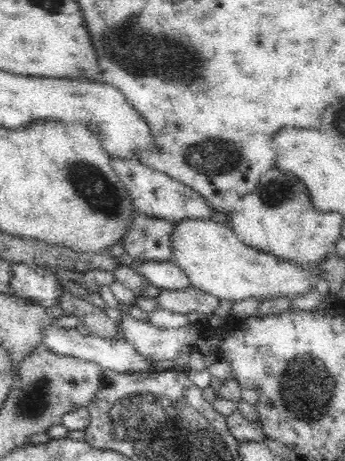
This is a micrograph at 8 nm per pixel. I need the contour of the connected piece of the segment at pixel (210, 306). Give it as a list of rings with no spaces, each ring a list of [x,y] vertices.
[[[192,286],[184,291],[161,290],[154,298],[157,307],[187,315],[191,312],[211,316],[217,309],[220,299],[203,293]]]

